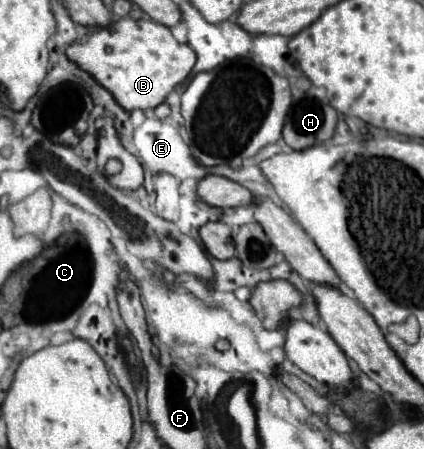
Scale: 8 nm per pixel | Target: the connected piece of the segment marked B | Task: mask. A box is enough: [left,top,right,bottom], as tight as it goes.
[66,17,196,111]

